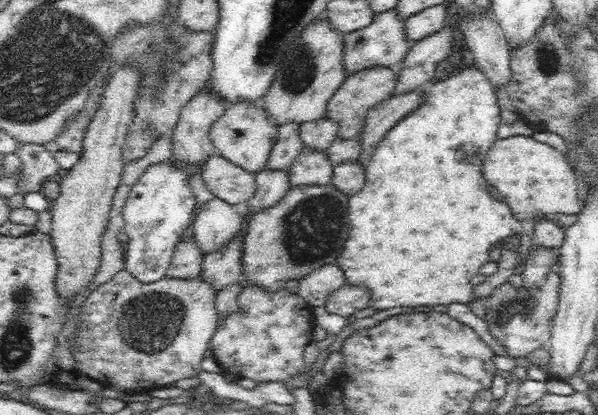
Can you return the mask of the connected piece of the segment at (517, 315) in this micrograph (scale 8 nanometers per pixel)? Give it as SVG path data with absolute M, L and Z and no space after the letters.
M557 261L548 272L545 284L534 292L524 286L524 283L521 287L515 288L505 282L493 294L478 301L482 307L487 308L487 314L483 319L489 327L489 333L499 340L499 343L503 343L509 356L527 357L533 350L548 348L554 316L558 310L560 286L561 275Z

